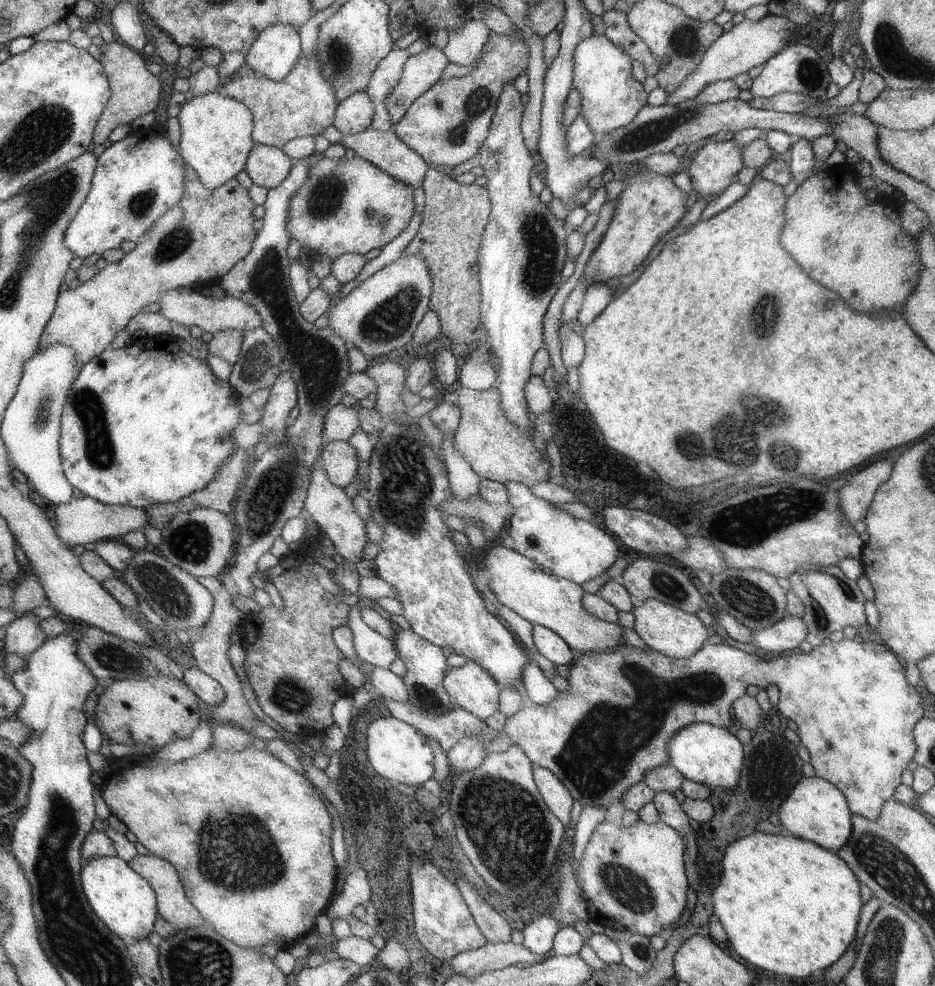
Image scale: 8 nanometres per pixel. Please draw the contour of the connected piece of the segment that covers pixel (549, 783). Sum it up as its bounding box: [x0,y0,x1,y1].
[533,766,574,828]

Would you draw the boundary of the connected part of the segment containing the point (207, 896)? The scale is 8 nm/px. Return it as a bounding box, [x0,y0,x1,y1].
[103,746,336,950]

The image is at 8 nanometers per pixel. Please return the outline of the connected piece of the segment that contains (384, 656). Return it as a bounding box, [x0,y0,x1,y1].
[345,604,397,669]

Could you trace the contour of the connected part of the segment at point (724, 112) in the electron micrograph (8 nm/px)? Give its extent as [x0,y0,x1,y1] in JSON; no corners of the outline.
[587,98,832,165]

